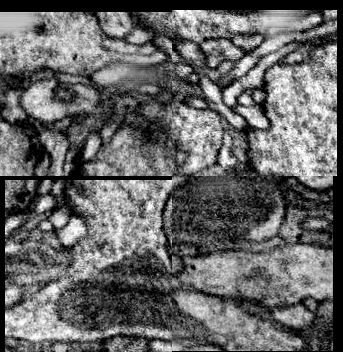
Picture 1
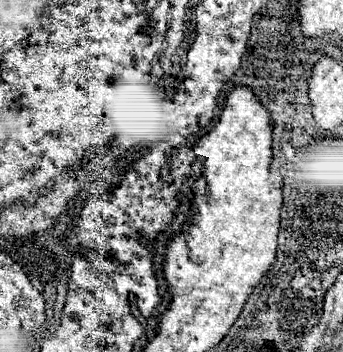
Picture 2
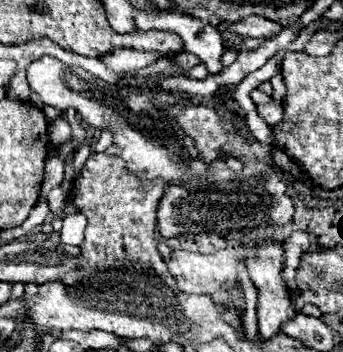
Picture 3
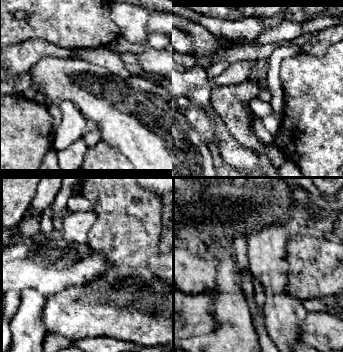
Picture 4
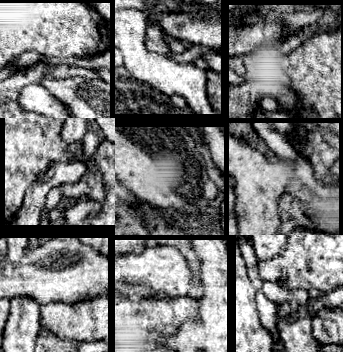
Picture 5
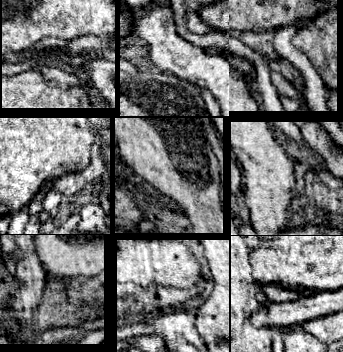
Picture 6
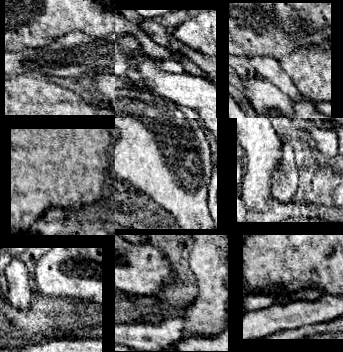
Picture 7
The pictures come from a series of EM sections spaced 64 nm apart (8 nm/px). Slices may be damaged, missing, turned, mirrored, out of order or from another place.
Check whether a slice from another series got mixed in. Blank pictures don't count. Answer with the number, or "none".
2

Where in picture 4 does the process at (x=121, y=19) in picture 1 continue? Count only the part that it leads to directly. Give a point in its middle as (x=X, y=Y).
(x=131, y=18)

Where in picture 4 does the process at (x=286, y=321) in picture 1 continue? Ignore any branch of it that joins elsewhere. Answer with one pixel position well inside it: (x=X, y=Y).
(x=326, y=332)

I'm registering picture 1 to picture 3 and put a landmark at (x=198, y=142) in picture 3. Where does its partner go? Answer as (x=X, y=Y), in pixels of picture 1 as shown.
(x=192, y=140)

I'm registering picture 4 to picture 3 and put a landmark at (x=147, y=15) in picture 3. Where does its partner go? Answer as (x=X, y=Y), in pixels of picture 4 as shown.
(x=146, y=4)

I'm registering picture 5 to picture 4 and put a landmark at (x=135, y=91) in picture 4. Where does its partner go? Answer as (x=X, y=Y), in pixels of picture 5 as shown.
(x=126, y=97)

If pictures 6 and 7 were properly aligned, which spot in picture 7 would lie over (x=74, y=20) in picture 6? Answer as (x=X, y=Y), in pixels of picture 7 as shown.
(x=65, y=29)

